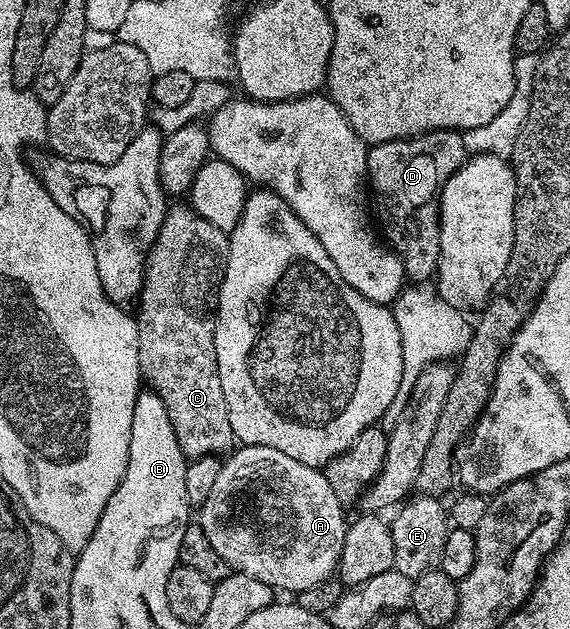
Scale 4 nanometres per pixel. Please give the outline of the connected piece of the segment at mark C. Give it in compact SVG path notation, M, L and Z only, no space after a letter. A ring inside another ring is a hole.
M170 207L166 211L159 234L147 253L146 278L141 284L140 303L135 311L137 357L144 383L167 408L179 450L183 450L189 460L197 460L200 456L220 457L235 444L215 358L217 289L225 275L223 245L227 232L224 228L213 228L206 240L189 240L184 248L181 243L188 238L188 230L173 228L180 216L177 208ZM157 260L165 268L177 268L177 272L153 276L157 272ZM197 263L201 263L201 272L193 268Z

